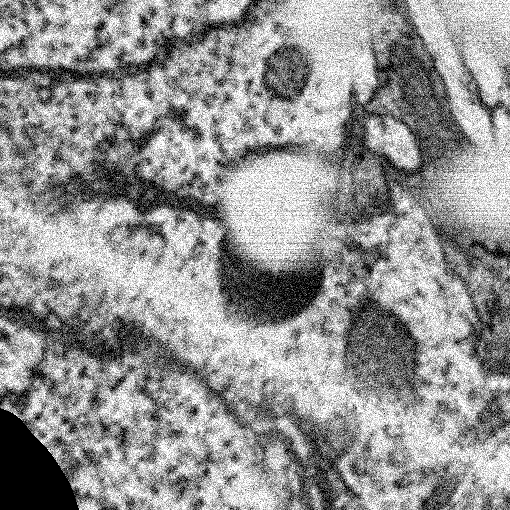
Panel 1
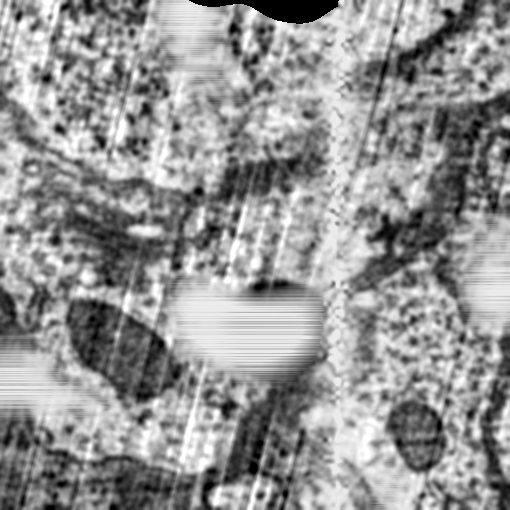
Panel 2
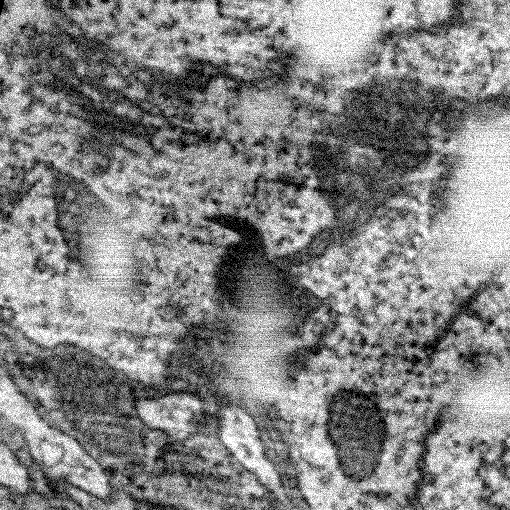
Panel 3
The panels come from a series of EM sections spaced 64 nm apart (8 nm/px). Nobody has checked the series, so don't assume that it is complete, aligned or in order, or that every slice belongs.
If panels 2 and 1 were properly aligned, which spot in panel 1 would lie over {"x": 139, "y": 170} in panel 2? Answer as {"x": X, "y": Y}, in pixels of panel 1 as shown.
{"x": 245, "y": 482}

